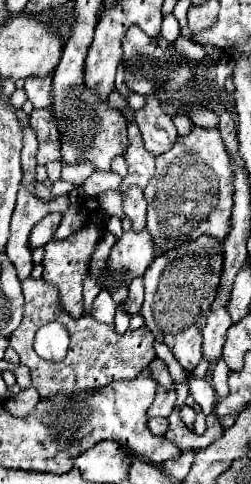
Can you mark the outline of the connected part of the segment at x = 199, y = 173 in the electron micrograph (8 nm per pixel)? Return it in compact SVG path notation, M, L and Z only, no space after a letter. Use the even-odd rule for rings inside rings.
M194 126L188 136L178 136L168 154L156 156L156 174L144 188L144 194L148 200L146 230L158 244L160 254L202 234L210 234L220 240L228 234L234 190L232 180L234 172L218 128ZM166 160L172 166L168 166Z

